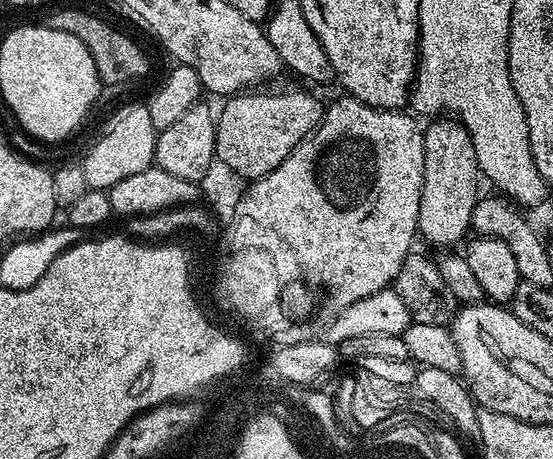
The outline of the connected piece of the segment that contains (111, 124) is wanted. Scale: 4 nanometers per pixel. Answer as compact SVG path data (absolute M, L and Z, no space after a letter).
M147 103L124 104L108 120L104 133L92 144L92 149L82 159L89 189L107 190L113 188L122 178L138 174L138 170L153 167L156 158L156 137L158 129L150 122Z

